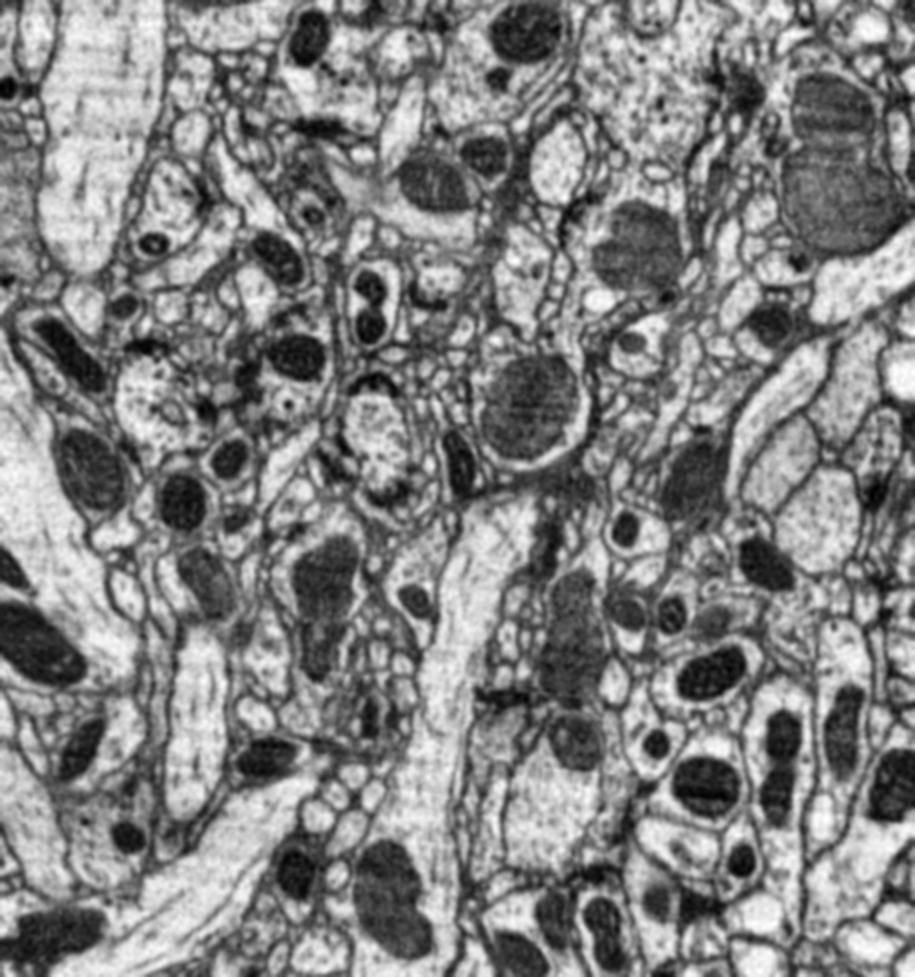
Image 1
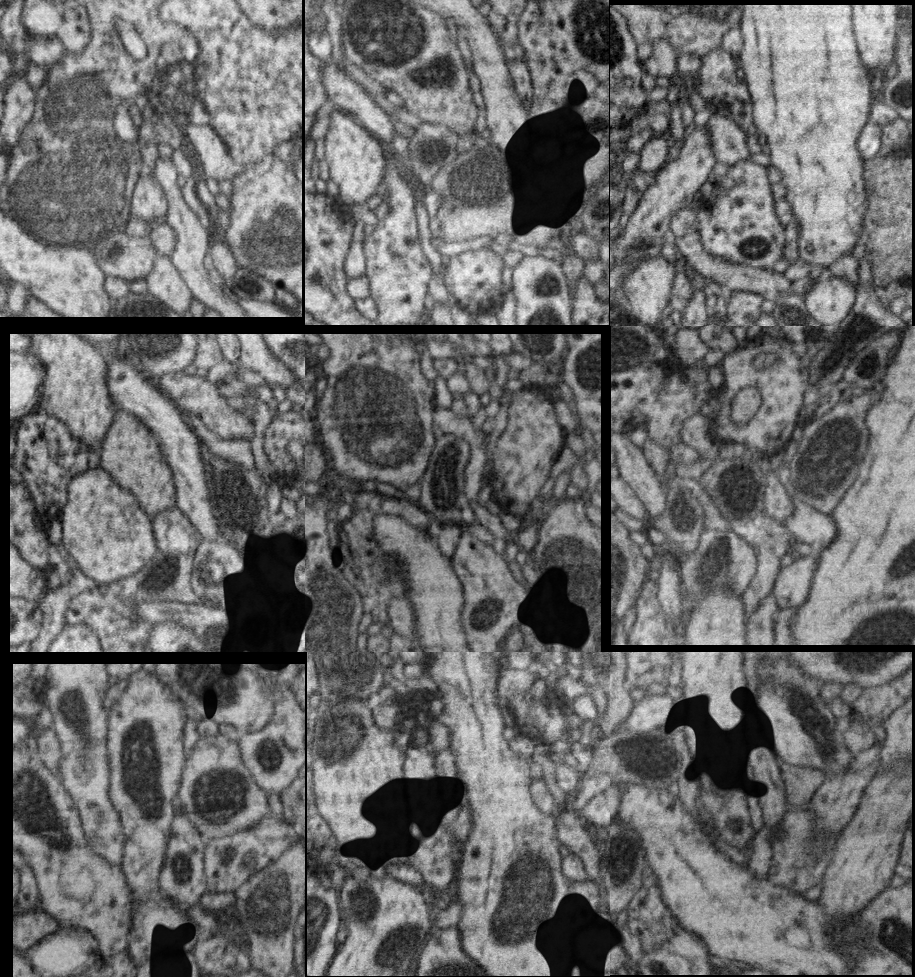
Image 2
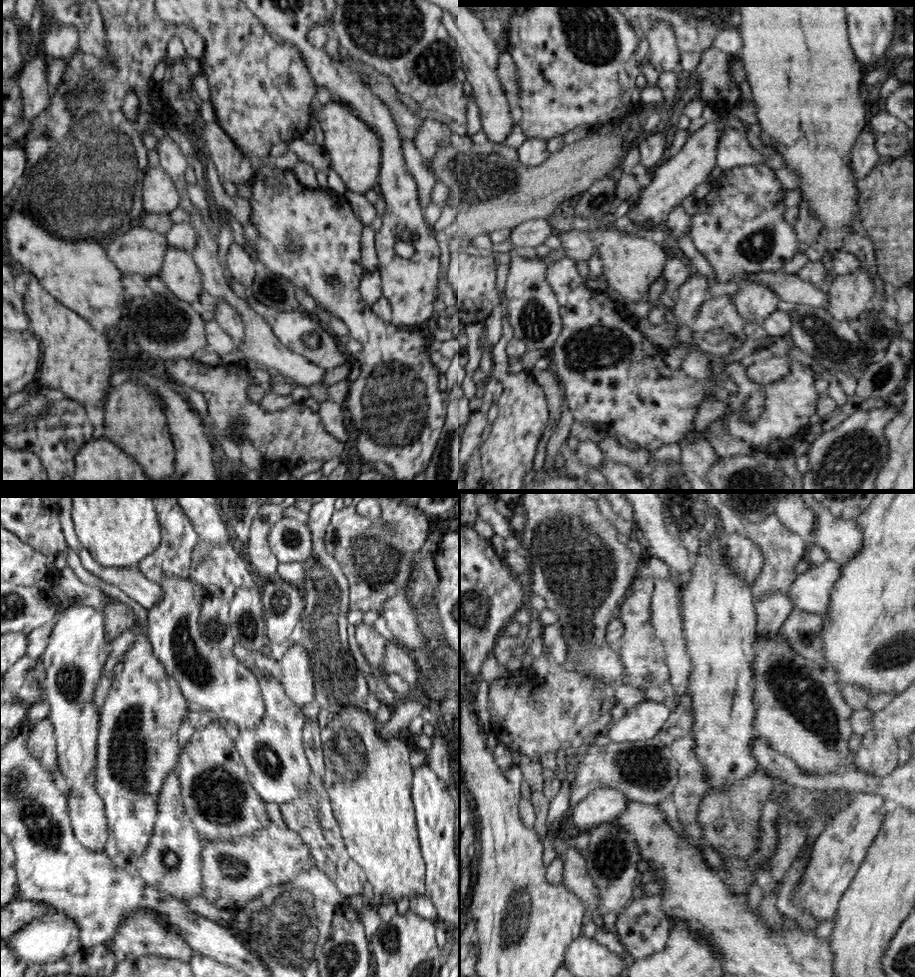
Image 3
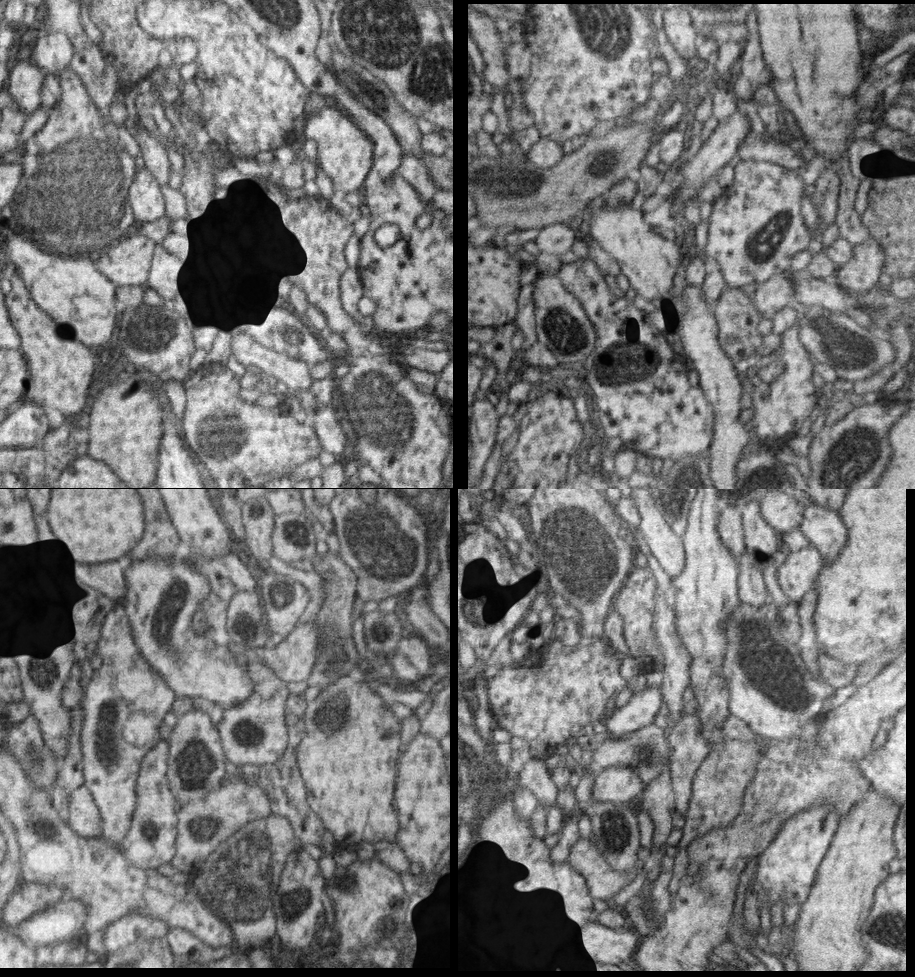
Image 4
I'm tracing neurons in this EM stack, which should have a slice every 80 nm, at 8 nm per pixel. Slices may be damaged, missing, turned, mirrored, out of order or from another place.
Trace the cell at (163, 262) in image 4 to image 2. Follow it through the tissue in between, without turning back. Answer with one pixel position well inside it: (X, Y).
(167, 282)

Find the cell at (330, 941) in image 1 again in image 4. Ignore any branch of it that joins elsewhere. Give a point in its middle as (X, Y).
(616, 946)

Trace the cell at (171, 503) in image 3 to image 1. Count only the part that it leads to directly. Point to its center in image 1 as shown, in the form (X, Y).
(794, 604)

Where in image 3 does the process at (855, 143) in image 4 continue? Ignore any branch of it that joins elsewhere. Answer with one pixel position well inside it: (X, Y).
(864, 158)

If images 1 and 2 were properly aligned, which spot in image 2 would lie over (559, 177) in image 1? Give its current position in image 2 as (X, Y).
(354, 176)

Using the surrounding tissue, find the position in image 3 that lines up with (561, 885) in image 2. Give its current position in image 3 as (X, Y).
(546, 898)

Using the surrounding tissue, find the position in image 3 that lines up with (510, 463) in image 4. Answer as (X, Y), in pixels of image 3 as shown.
(481, 456)

